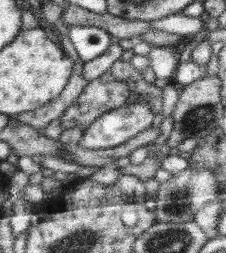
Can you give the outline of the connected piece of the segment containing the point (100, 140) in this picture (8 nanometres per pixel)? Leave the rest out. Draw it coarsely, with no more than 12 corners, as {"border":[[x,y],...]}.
{"border":[[146,99],[108,112],[84,131],[88,149],[124,145],[154,125]]}

